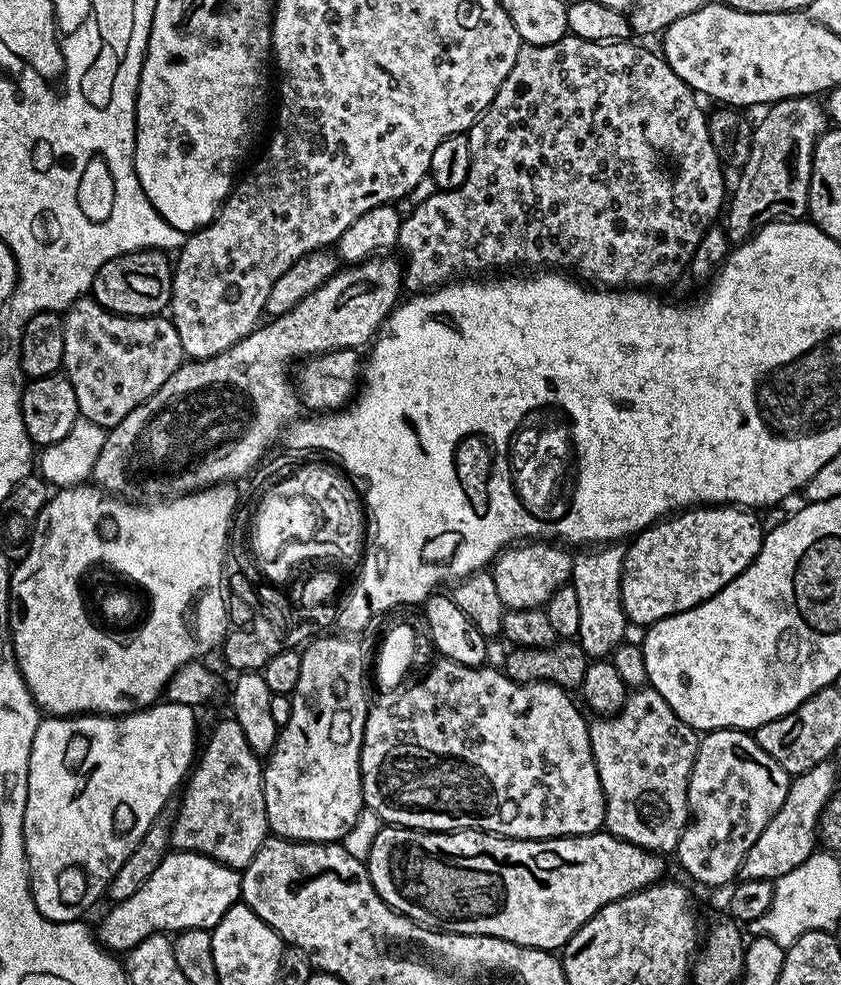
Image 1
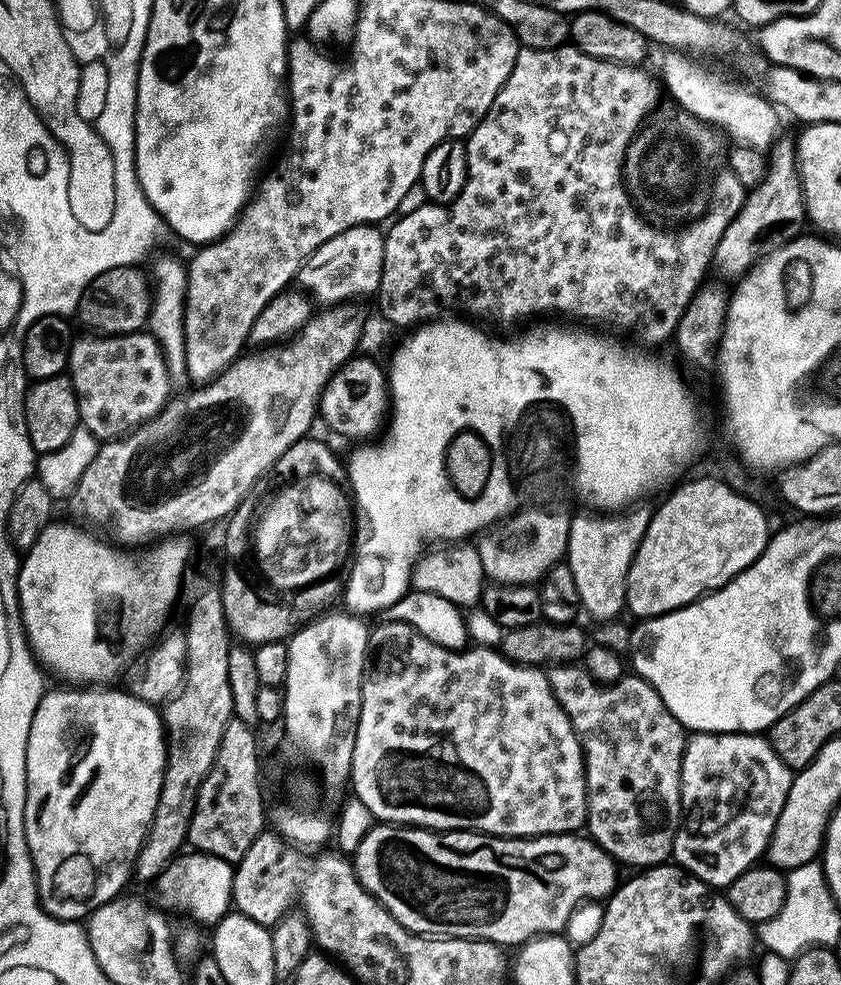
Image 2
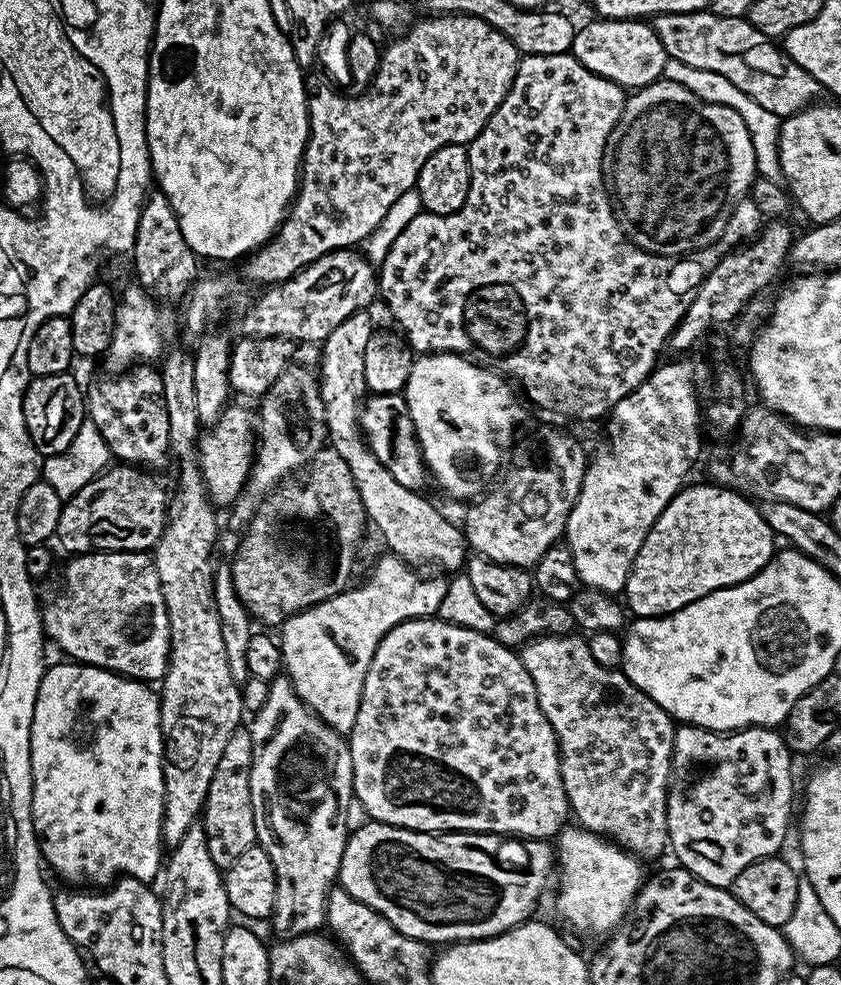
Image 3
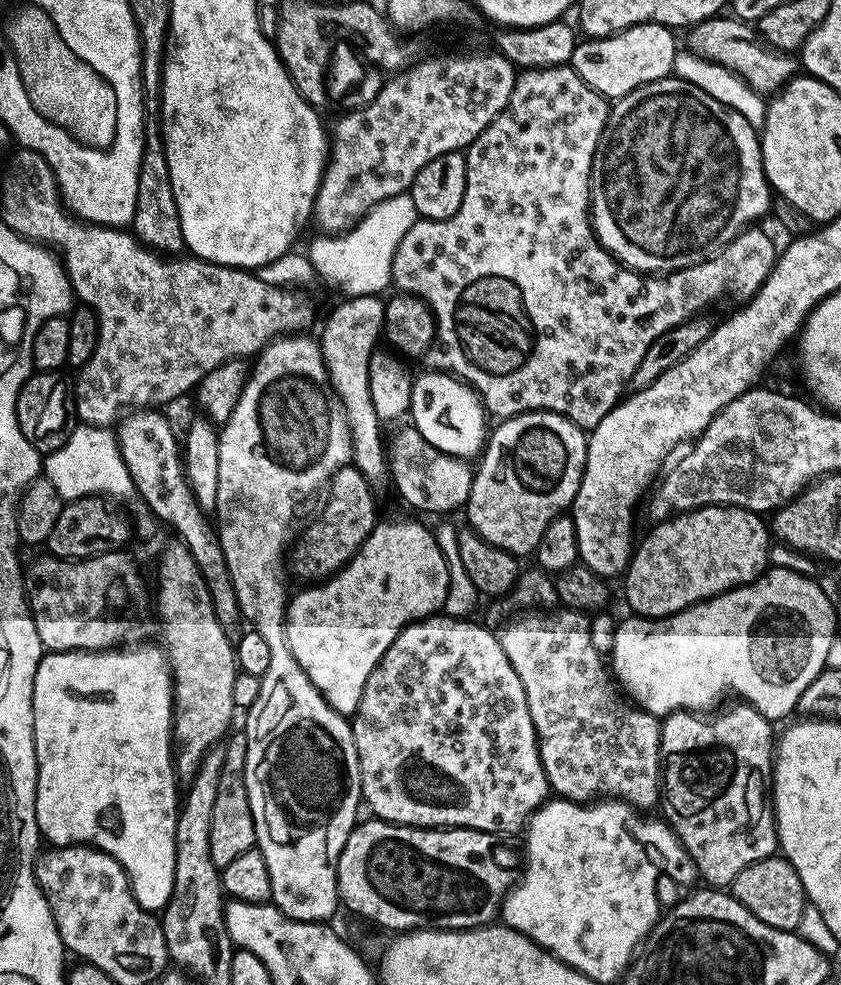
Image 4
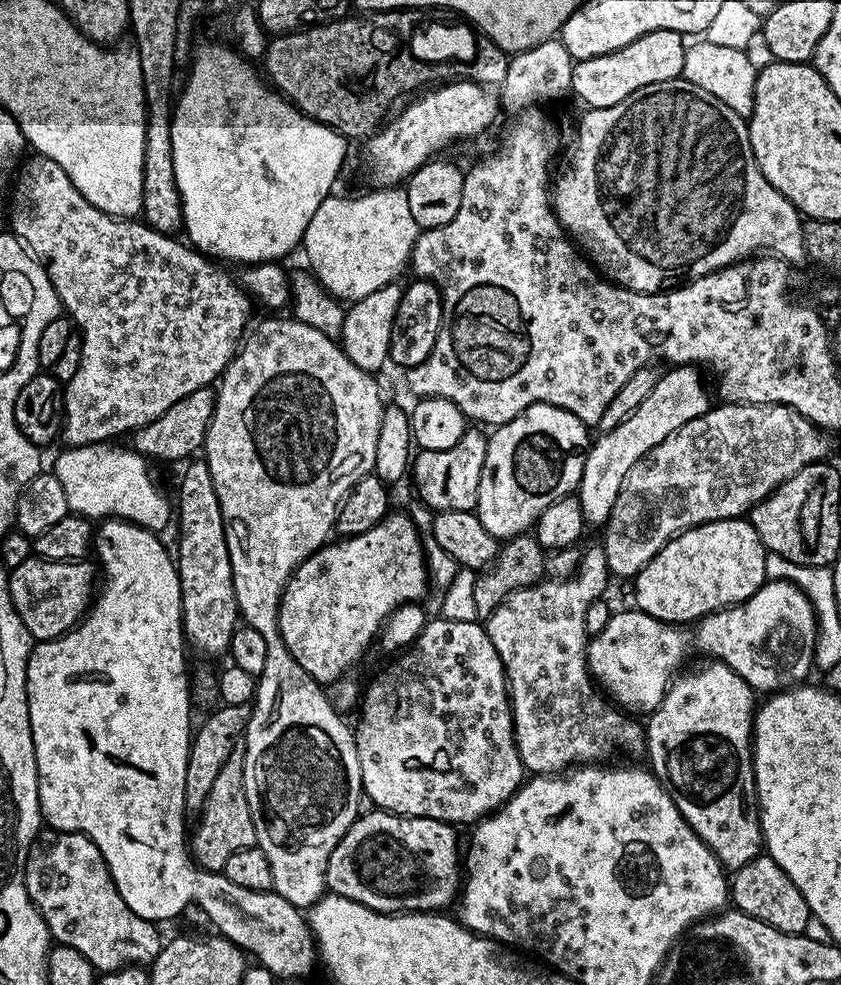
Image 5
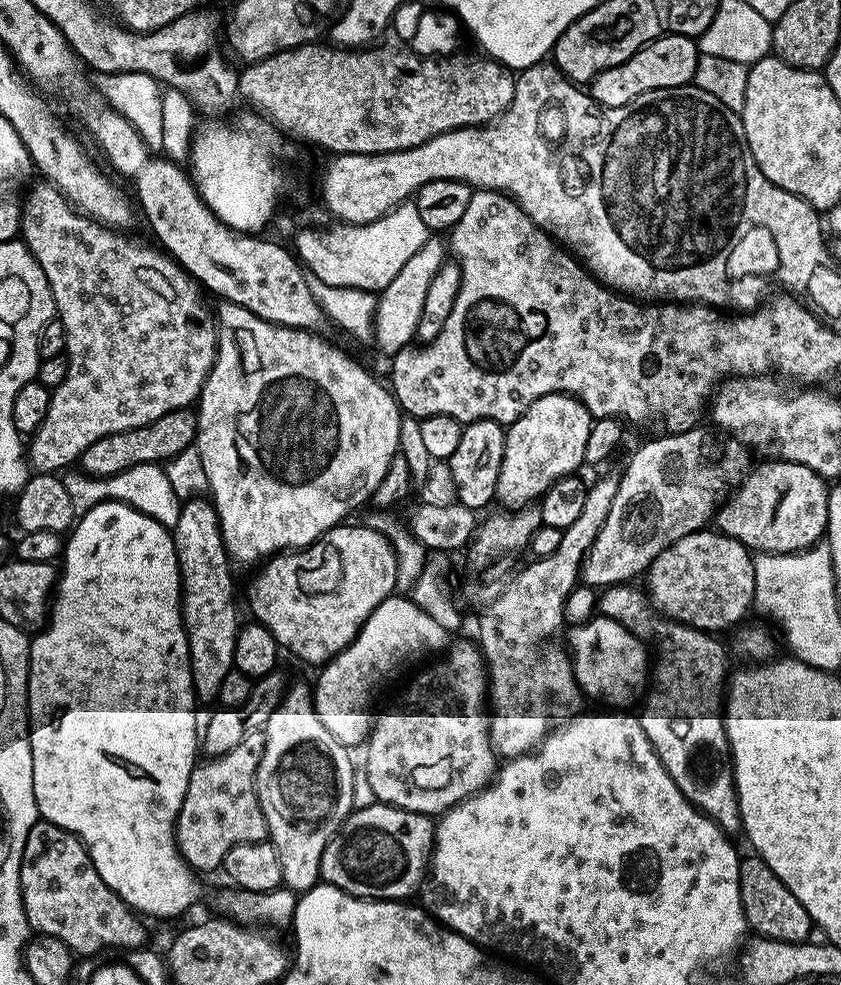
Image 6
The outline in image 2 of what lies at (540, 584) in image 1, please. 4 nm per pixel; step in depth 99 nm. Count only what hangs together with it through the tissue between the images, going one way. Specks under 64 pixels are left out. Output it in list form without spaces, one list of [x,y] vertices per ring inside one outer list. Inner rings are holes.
[[[536,506],[511,513],[479,537],[476,549],[482,558],[484,575],[491,583],[539,585],[544,575],[567,557],[569,513],[532,507]]]

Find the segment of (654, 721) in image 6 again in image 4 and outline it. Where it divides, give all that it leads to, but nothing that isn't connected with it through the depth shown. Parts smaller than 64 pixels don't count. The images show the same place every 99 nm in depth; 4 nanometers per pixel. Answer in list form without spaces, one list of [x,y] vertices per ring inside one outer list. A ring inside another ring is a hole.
[[[743,702],[719,712],[707,716],[682,711],[663,717],[662,816],[696,863],[697,873],[709,885],[728,886],[746,866],[778,848],[770,795],[774,724]]]

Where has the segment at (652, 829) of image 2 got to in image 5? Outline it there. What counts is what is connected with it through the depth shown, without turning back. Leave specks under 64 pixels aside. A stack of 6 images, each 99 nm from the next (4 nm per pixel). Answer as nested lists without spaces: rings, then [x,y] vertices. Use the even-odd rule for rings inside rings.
[[[599,543],[592,544],[588,549],[586,547],[583,549],[580,557],[580,569],[573,576],[569,576],[567,580],[545,578],[534,586],[526,586],[522,590],[511,592],[508,600],[502,602],[502,606],[498,606],[498,610],[494,610],[494,614],[490,614],[490,618],[486,622],[488,637],[490,638],[490,642],[494,642],[494,650],[498,650],[498,658],[502,658],[502,666],[508,679],[508,699],[512,701],[512,721],[514,722],[514,734],[516,735],[518,754],[529,773],[563,774],[577,766],[599,765],[601,762],[607,761],[604,759],[607,756],[614,755],[615,752],[643,753],[645,751],[645,725],[641,721],[639,724],[638,721],[631,720],[631,718],[636,718],[625,714],[615,703],[609,702],[606,699],[605,693],[598,687],[597,681],[592,679],[591,672],[588,671],[588,642],[590,637],[586,630],[586,610],[590,610],[590,606],[595,600],[601,599],[605,595],[604,591],[608,588],[608,580],[610,581],[610,573],[603,547]]]

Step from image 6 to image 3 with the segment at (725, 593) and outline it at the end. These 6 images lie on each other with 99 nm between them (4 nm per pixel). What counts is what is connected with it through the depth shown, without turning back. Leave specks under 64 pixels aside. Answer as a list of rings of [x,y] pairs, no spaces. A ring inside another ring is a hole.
[[[689,483],[681,488],[680,493],[666,506],[666,510],[662,510],[650,534],[646,534],[646,542],[642,542],[638,558],[634,558],[630,578],[622,593],[627,611],[633,617],[668,616],[714,590],[729,588],[749,580],[772,561],[778,548],[778,540],[771,526],[762,518],[759,507],[755,503],[752,505],[746,497],[739,496],[735,487],[711,483]]]

